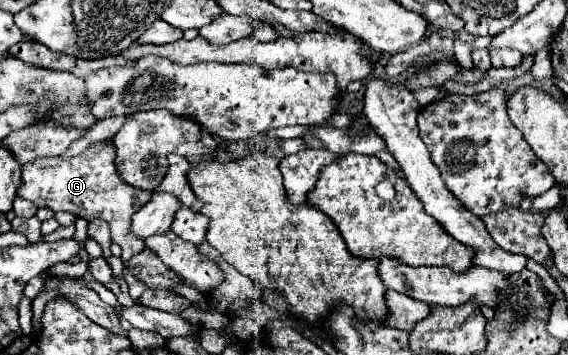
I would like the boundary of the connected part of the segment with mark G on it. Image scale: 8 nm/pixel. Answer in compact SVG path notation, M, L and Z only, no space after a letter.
M112 139L98 141L90 145L76 157L42 157L22 165L22 185L18 189L18 197L32 201L38 207L50 207L52 211L68 211L82 219L104 219L110 225L112 241L122 247L122 263L124 263L124 279L130 287L130 297L138 303L138 297L146 289L136 275L130 271L130 259L144 251L144 241L134 239L130 235L130 217L150 201L152 193L144 189L136 189L120 179L114 167L114 143Z

